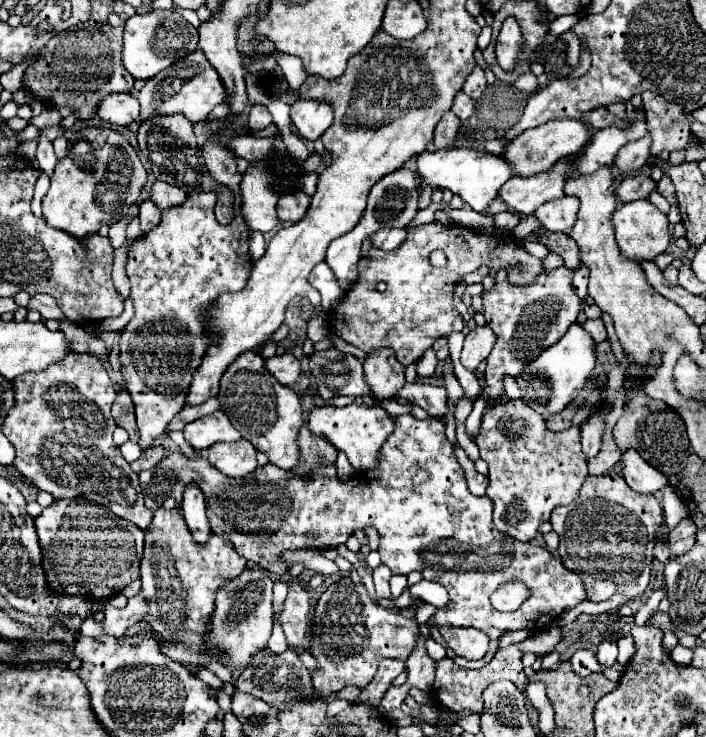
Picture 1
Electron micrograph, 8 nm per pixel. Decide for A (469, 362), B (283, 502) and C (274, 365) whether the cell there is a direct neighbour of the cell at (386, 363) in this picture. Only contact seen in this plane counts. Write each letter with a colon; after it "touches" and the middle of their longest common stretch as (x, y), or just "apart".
A: apart
B: apart
C: apart

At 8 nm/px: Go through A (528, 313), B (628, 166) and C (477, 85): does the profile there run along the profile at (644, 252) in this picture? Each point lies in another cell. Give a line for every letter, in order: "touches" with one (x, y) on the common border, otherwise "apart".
A: apart
B: apart
C: apart

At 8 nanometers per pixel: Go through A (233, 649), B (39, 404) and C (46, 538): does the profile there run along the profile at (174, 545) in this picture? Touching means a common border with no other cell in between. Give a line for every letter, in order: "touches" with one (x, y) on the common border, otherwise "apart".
A: touches (211, 617)
B: touches (150, 522)
C: touches (142, 554)

